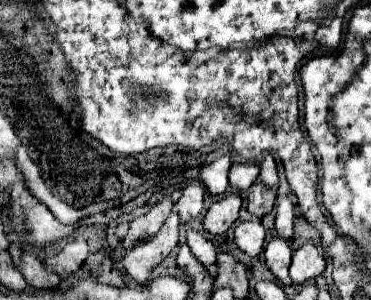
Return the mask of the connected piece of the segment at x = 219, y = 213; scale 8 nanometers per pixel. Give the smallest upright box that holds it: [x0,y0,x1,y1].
[205,194,241,234]

